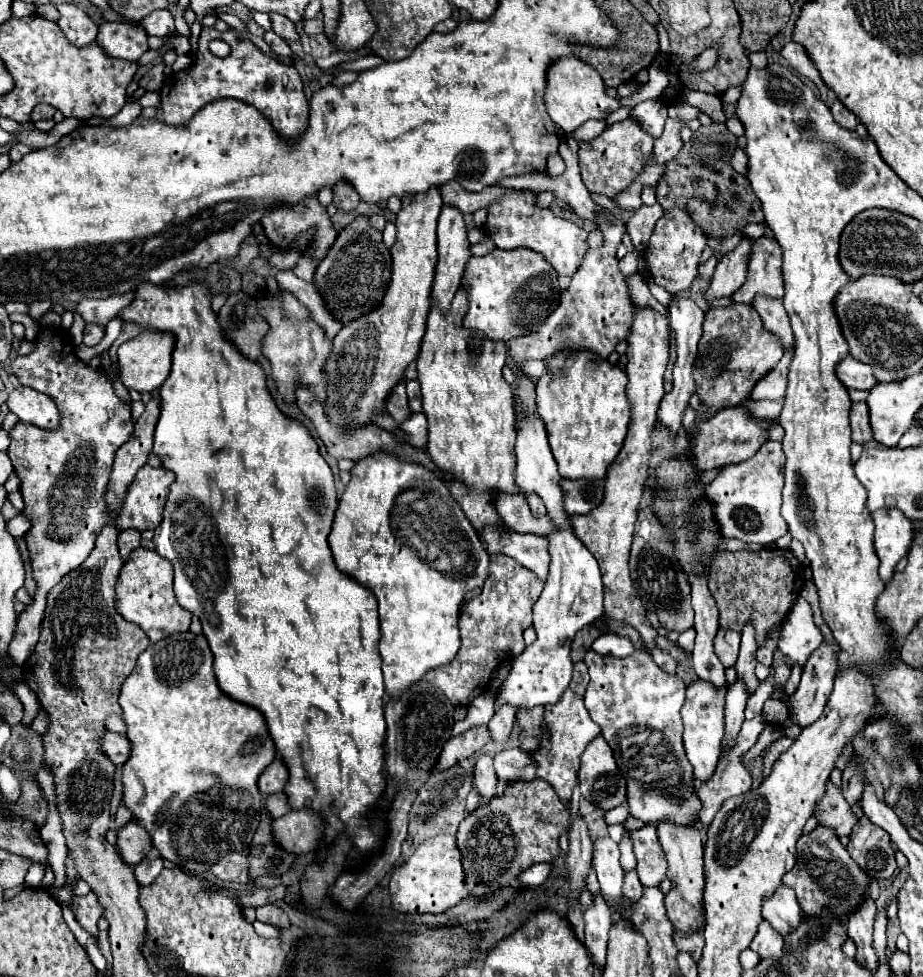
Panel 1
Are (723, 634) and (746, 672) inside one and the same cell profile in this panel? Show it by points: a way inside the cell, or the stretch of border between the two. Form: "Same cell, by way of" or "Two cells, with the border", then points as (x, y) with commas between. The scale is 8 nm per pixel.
Two cells, with the border (735, 666), (736, 661), (739, 657), (739, 650), (741, 647), (741, 632)

